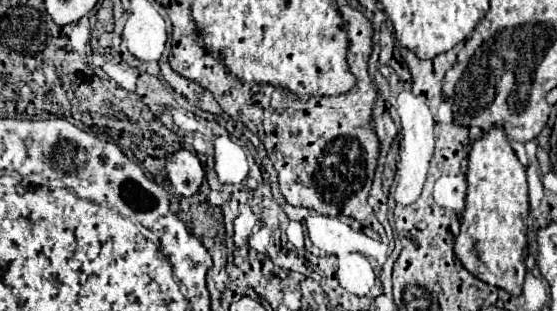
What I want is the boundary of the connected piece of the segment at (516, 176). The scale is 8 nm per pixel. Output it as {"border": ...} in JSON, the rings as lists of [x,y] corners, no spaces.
{"border":[[[489,127],[483,135],[471,141],[469,149],[469,171],[467,171],[467,197],[465,209],[461,215],[459,235],[453,241],[455,255],[461,265],[477,279],[487,285],[499,287],[511,295],[521,295],[525,279],[525,245],[527,245],[527,217],[529,217],[529,197],[527,197],[527,169],[517,159],[515,151],[509,145],[509,137],[501,127]]]}

